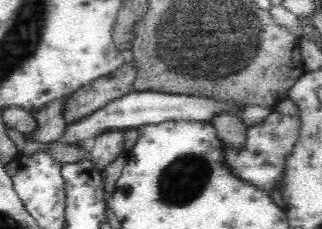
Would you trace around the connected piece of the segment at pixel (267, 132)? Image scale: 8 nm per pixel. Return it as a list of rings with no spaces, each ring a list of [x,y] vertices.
[[[276,110],[271,111],[260,125],[250,126],[246,130],[244,148],[240,148],[240,150],[225,148],[222,144],[226,162],[238,178],[245,179],[246,182],[251,182],[255,187],[261,187],[262,190],[270,194],[274,188],[281,186],[287,154],[294,148],[299,138],[301,126],[302,121],[299,113],[286,115],[280,114]]]

